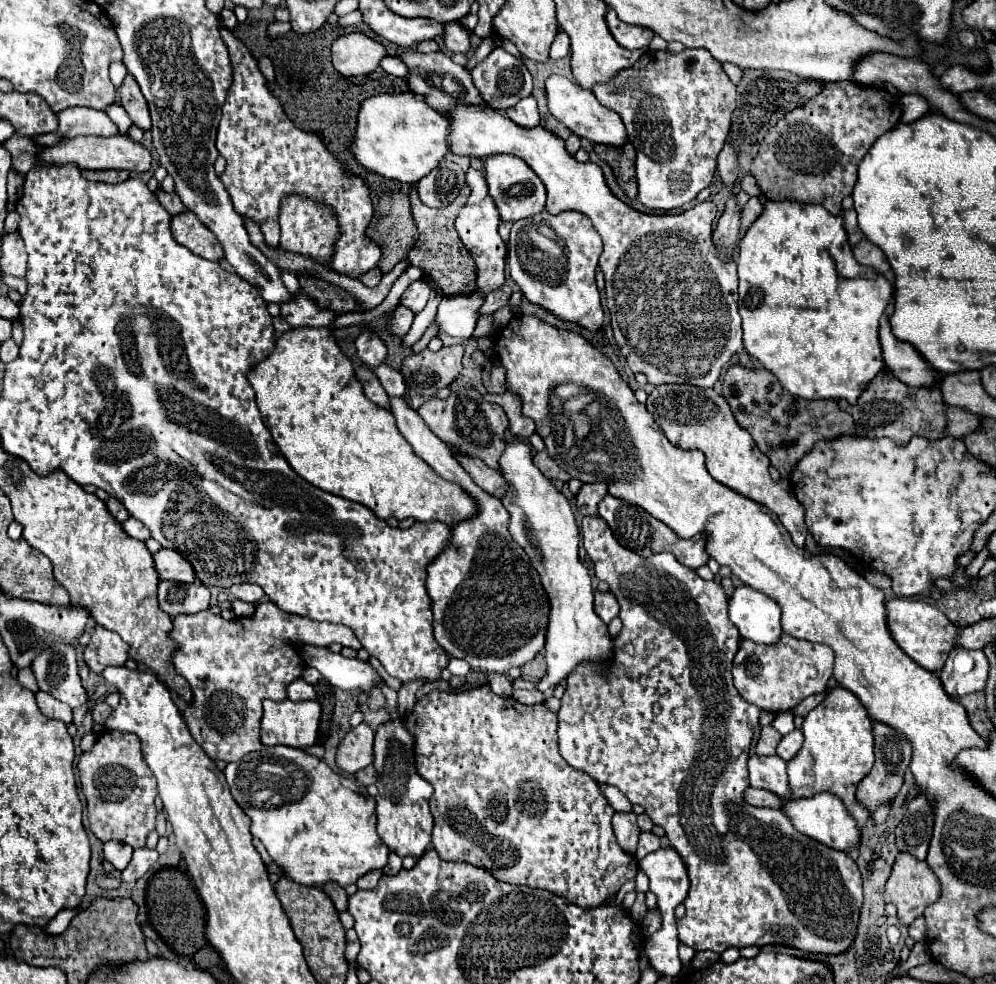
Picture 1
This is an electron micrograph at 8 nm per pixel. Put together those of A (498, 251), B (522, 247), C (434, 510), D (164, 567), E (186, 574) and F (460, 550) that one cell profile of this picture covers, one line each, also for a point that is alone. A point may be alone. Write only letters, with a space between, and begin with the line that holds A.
A
B
C
D E
F

